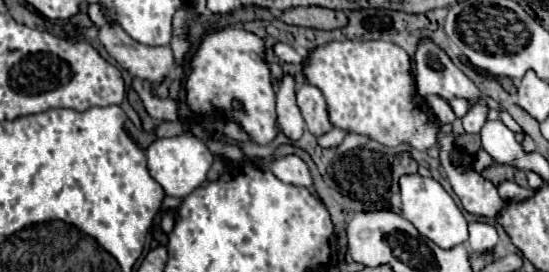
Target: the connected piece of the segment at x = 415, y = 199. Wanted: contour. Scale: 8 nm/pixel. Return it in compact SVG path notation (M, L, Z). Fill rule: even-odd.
M405 175L401 177L401 201L403 211L401 215L421 233L427 235L435 245L441 249L451 249L455 245L461 245L467 241L467 219L451 199L451 195L431 177L419 177L419 175Z

